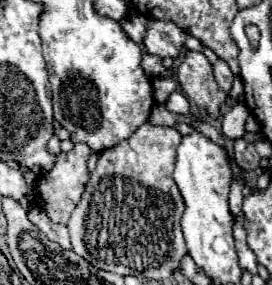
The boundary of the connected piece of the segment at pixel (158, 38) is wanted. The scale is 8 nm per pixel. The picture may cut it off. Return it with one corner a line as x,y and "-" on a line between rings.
148,20
148,30
144,36
144,48
150,54
158,54
162,58
172,56
178,58
184,50
186,42
186,32
180,30
174,22
170,20

